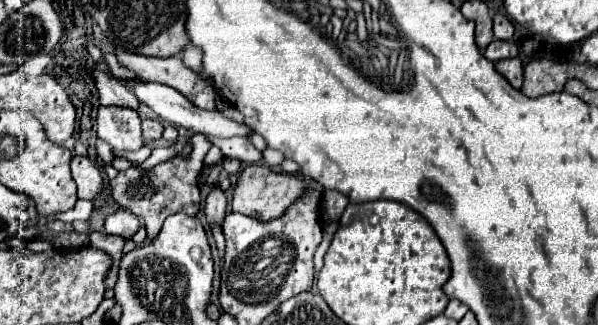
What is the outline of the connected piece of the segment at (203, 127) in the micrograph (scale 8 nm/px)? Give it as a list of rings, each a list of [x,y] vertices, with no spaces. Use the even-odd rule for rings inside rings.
[[[122,79],[124,85],[130,85],[130,91],[134,91],[134,95],[144,103],[148,105],[154,113],[160,115],[162,121],[166,123],[174,123],[176,127],[186,127],[190,129],[192,133],[204,133],[208,137],[234,137],[234,135],[248,135],[250,133],[250,127],[246,125],[240,125],[232,119],[226,119],[222,117],[220,111],[206,111],[206,109],[198,109],[196,105],[192,105],[182,93],[178,93],[176,89],[172,87],[166,87],[162,83],[148,83],[148,81],[138,81],[138,79]]]

